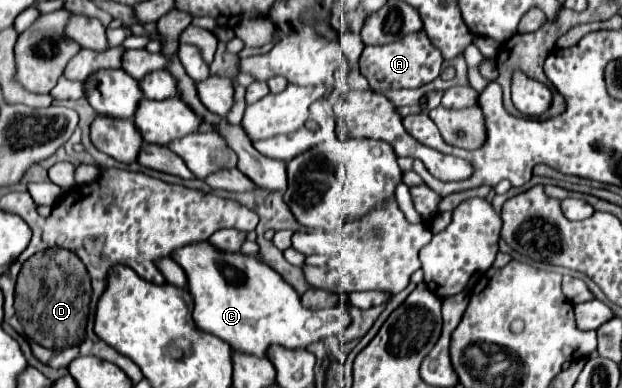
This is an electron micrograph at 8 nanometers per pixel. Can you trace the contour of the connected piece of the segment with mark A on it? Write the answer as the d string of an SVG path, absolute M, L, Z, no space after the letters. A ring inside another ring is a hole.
M423 30L407 34L391 44L365 48L359 58L361 74L369 80L371 90L387 90L387 88L419 88L431 80L435 80L441 72L441 52L427 40Z

